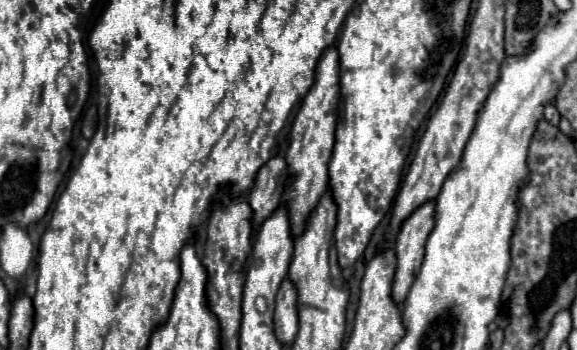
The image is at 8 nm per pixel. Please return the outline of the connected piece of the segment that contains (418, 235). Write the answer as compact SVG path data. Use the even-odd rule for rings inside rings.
M434 202L420 206L410 218L404 220L396 236L396 272L392 280L392 300L402 304L410 292L410 286L420 270L424 258L424 244L434 228Z

